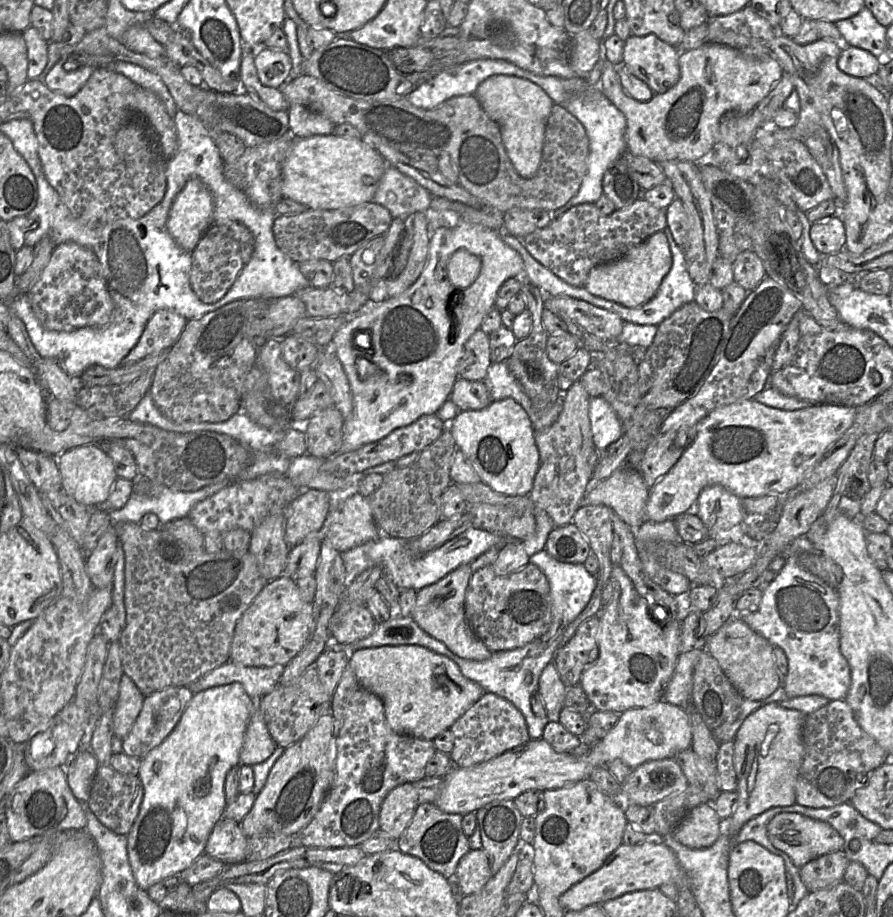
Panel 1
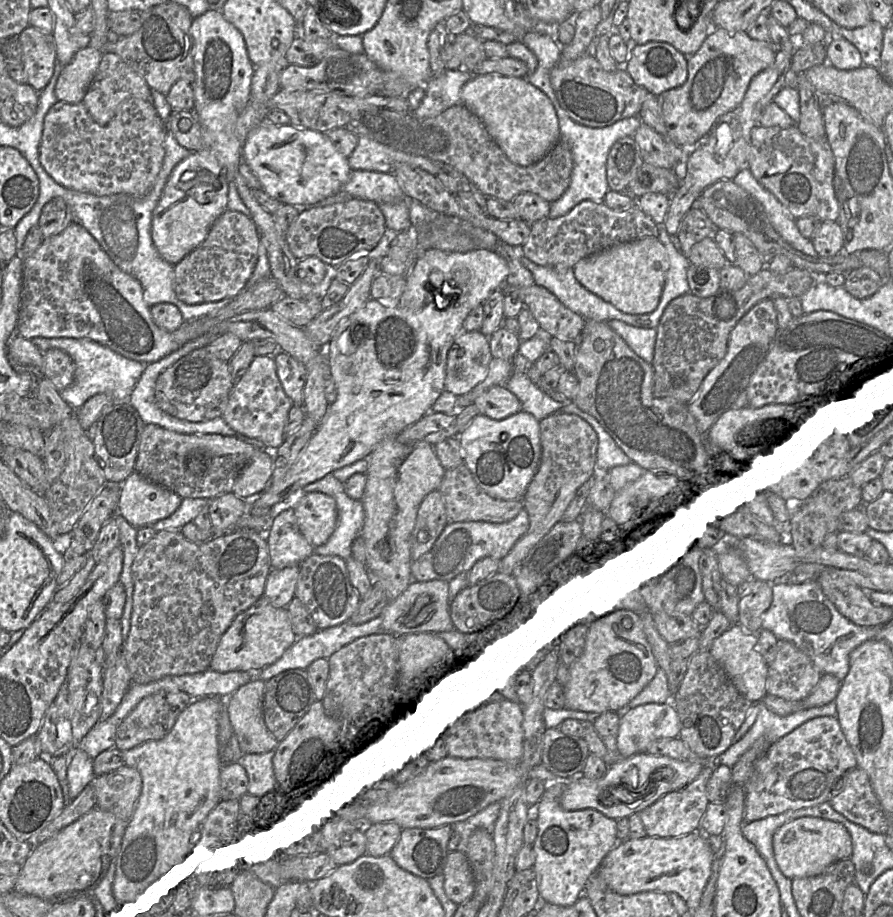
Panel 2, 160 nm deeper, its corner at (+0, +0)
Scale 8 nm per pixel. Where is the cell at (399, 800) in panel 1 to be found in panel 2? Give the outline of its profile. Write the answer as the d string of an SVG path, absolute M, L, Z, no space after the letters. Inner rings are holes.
M394 822L366 825L364 833L367 843L364 855L379 857L389 854L400 838L401 832L402 828Z

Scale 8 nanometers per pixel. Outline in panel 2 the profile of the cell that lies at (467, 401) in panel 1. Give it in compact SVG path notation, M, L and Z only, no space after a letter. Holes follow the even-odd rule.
M505 385L490 387L475 399L474 404L481 415L496 420L522 411L521 402Z

